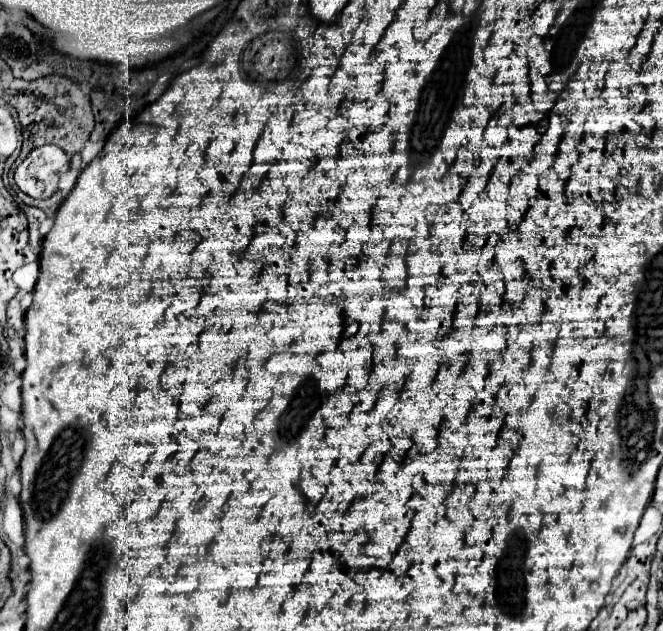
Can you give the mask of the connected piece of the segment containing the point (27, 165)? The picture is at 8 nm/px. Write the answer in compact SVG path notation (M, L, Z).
M34 148L16 168L16 186L32 198L50 198L58 192L60 174L68 172L68 156L62 148Z

